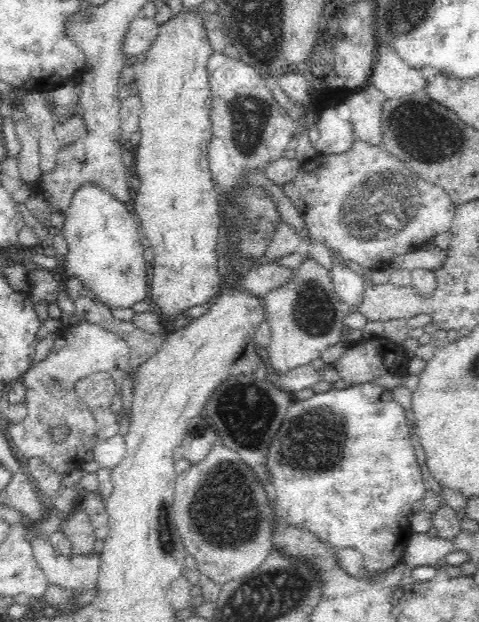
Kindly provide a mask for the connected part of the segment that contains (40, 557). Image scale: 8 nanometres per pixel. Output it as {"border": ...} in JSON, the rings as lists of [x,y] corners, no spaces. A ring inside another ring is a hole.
{"border":[[[42,536],[34,537],[30,543],[37,565],[42,568],[51,585],[75,589],[80,594],[96,587],[101,566],[98,554],[57,555],[51,542]]]}

